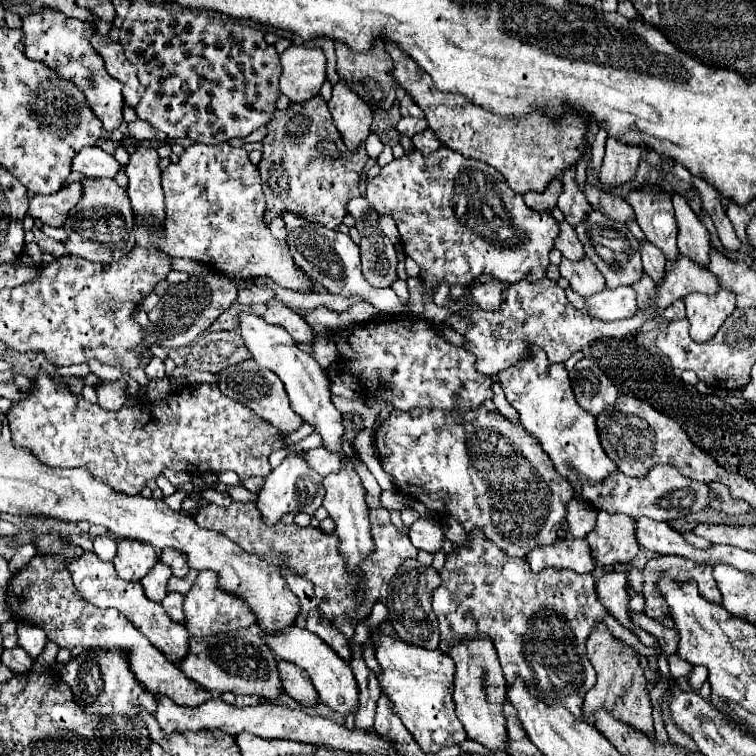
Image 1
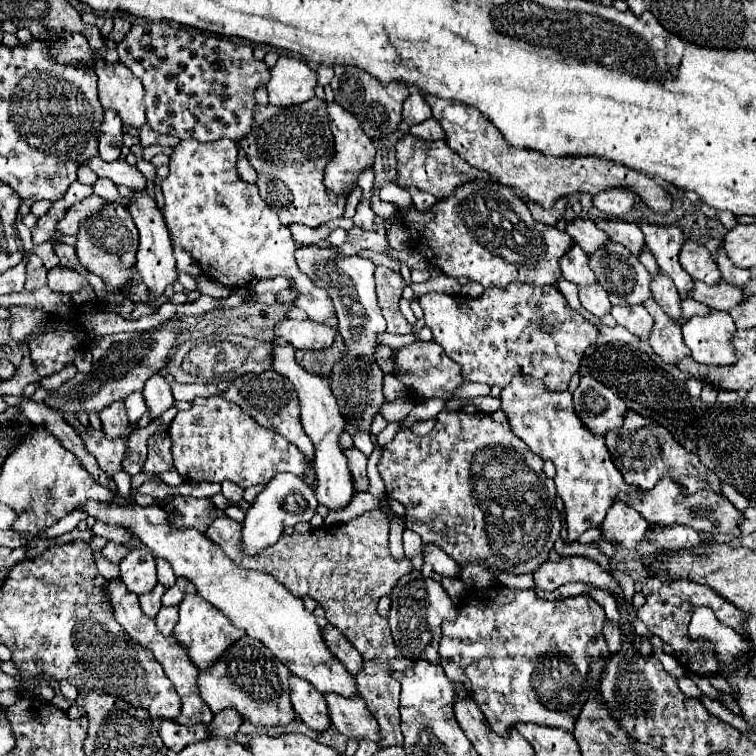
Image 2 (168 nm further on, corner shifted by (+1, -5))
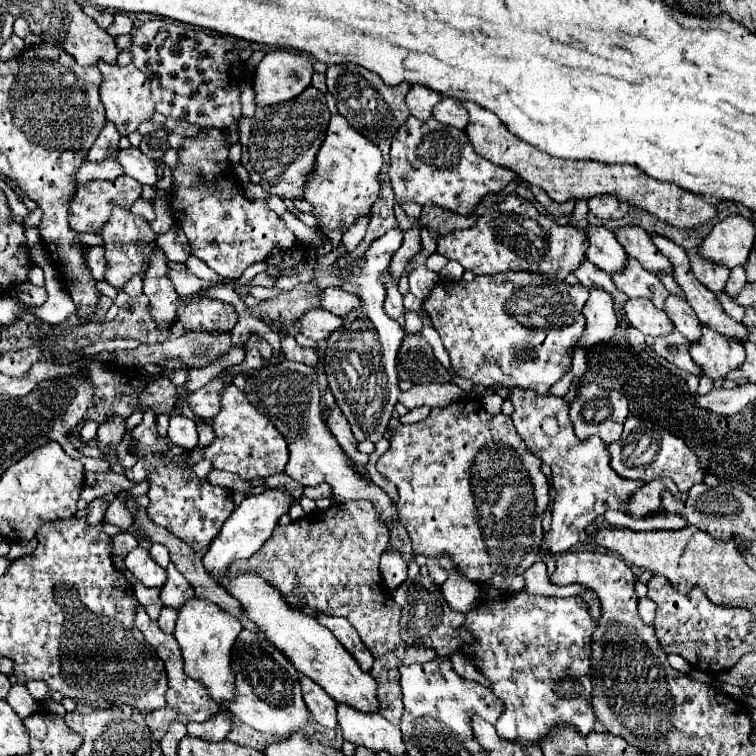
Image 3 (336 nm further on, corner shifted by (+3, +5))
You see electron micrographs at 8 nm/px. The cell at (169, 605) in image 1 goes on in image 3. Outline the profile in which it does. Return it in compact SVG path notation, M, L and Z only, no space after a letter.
M163 608L161 610L161 616L159 616L159 628L163 630L163 632L167 632L167 634L173 634L173 630L175 630L175 620L177 620L177 612L173 610L173 608Z

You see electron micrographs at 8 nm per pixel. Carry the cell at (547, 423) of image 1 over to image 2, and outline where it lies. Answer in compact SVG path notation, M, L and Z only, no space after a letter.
M515 376L501 390L501 410L507 414L511 430L533 452L555 464L557 494L565 504L567 542L577 540L587 528L597 528L605 518L607 508L615 502L615 494L621 490L635 490L625 484L621 472L615 468L603 436L589 432L577 418L571 402L571 392L549 392L543 382L535 378Z

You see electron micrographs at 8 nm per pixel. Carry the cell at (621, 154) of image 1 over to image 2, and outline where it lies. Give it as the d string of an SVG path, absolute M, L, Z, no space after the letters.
M607 188L603 192L599 192L595 198L593 198L593 206L605 214L605 218L623 218L633 202L635 202L637 194L633 190L627 190L627 188Z

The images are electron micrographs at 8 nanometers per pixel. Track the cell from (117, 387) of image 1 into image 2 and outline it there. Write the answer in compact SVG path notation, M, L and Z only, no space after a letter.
M117 400L113 404L109 404L105 410L101 410L101 422L103 422L103 432L109 438L119 438L119 436L129 436L133 432L133 428L129 426L127 414L125 414L125 406L123 400Z

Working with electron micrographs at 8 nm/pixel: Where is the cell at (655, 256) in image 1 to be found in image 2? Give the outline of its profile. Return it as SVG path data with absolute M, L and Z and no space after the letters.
M659 272L657 276L653 276L653 280L651 280L651 292L653 292L653 300L655 300L671 318L675 318L677 322L681 322L681 306L679 306L681 298L679 298L677 288L673 286L673 280L671 280L667 274Z

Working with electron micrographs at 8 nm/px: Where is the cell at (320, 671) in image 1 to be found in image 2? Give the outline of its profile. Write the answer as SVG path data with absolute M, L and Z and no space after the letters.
M325 694L327 706L329 706L329 718L331 724L345 734L347 738L371 738L379 742L379 726L377 720L367 710L365 700L361 694L355 694L353 698L345 698L341 694Z

